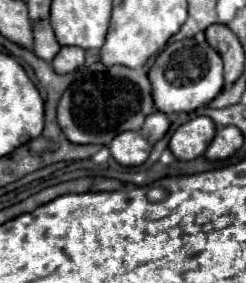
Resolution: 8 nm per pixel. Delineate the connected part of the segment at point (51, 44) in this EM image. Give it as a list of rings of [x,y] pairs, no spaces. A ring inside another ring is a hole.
[[[36,21],[34,23],[34,49],[32,51],[44,61],[52,61],[54,55],[58,55],[60,45],[54,37],[50,21]]]

